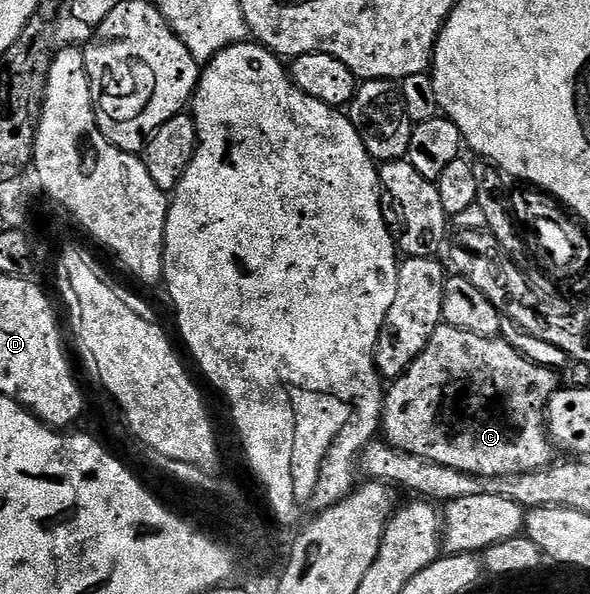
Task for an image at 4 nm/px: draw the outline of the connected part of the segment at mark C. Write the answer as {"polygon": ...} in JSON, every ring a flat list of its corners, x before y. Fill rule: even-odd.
{"polygon":[[443,322,438,329,434,329,434,337,430,337,430,345,426,345,426,349,422,349,422,353,414,361,414,365,410,365,407,373,401,375,389,386,392,388,387,388,384,391,384,408,380,414,382,435,391,446,398,448,399,451,409,451,412,455,422,457,429,463,458,469,462,473,476,475,480,479,493,479,499,475,521,475,527,471,539,471,553,462,554,444,548,434,546,412,552,394,560,390,561,386,562,380,550,368,543,367,542,364,535,363,532,359,527,359,514,344,507,343,504,337,479,335,473,331,458,329,454,325]]}

